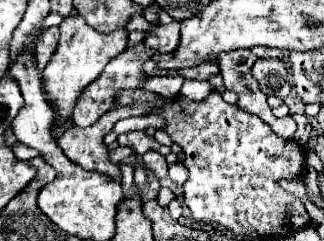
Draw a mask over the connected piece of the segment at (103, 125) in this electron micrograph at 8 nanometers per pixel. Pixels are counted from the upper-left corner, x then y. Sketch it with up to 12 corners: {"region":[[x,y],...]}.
{"region":[[146,107],[108,111],[92,127],[73,125],[58,137],[68,159],[122,181],[108,161],[102,137],[118,119],[142,115]]}

